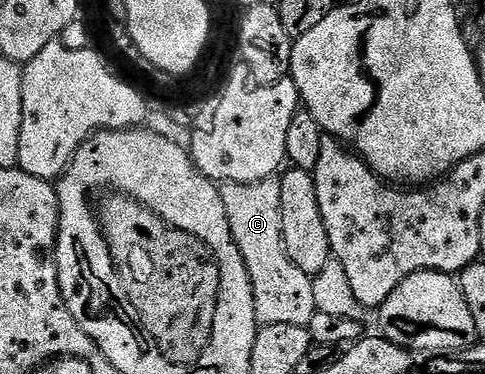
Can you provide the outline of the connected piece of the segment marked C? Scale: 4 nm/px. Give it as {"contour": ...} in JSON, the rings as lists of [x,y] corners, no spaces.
{"contour":[[[267,177],[257,183],[233,183],[219,185],[221,203],[225,203],[225,215],[229,215],[229,231],[245,259],[249,279],[253,283],[255,318],[259,326],[289,323],[308,325],[317,312],[313,303],[312,277],[305,275],[285,251],[285,239],[281,231],[281,183],[275,177]]]}

